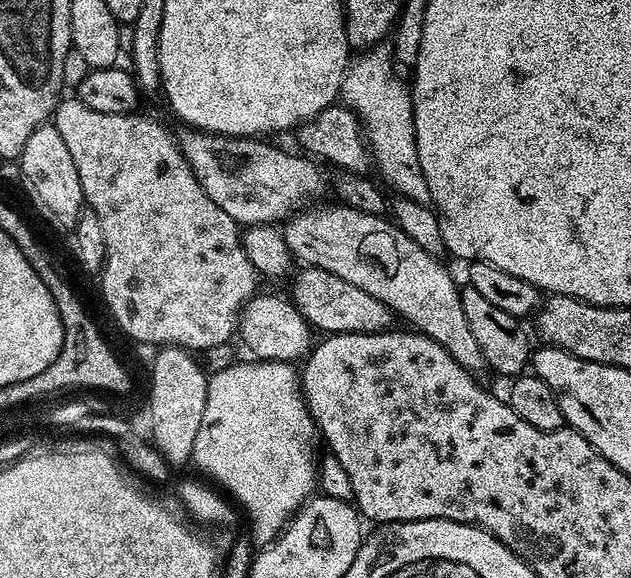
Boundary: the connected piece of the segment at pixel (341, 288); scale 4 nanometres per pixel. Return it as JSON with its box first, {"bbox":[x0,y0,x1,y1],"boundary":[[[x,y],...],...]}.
{"bbox":[289,265,392,334],"boundary":[[[304,265],[299,275],[294,275],[295,283],[289,291],[295,307],[301,316],[316,330],[327,334],[380,334],[382,330],[392,329],[391,310],[377,296],[361,292],[357,284],[348,284],[341,276],[333,276],[316,266]]]}

